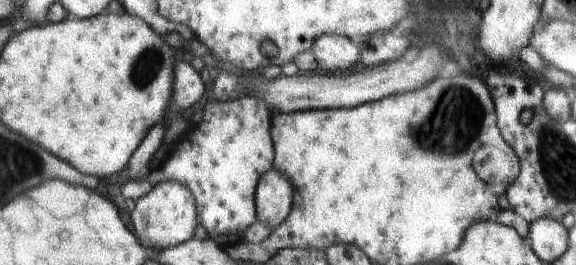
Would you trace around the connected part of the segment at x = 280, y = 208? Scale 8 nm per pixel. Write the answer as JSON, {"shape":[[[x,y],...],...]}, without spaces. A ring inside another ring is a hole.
{"shape":[[[273,166],[256,186],[256,221],[277,229],[292,212],[293,187]]]}

